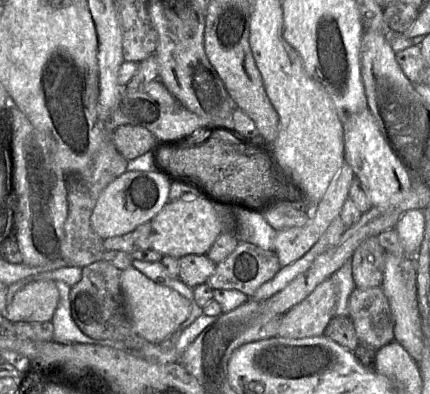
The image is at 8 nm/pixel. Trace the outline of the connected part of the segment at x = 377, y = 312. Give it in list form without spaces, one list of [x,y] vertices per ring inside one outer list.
[[[380,286],[355,287],[349,297],[348,316],[360,344],[379,349],[394,340],[393,315]]]

